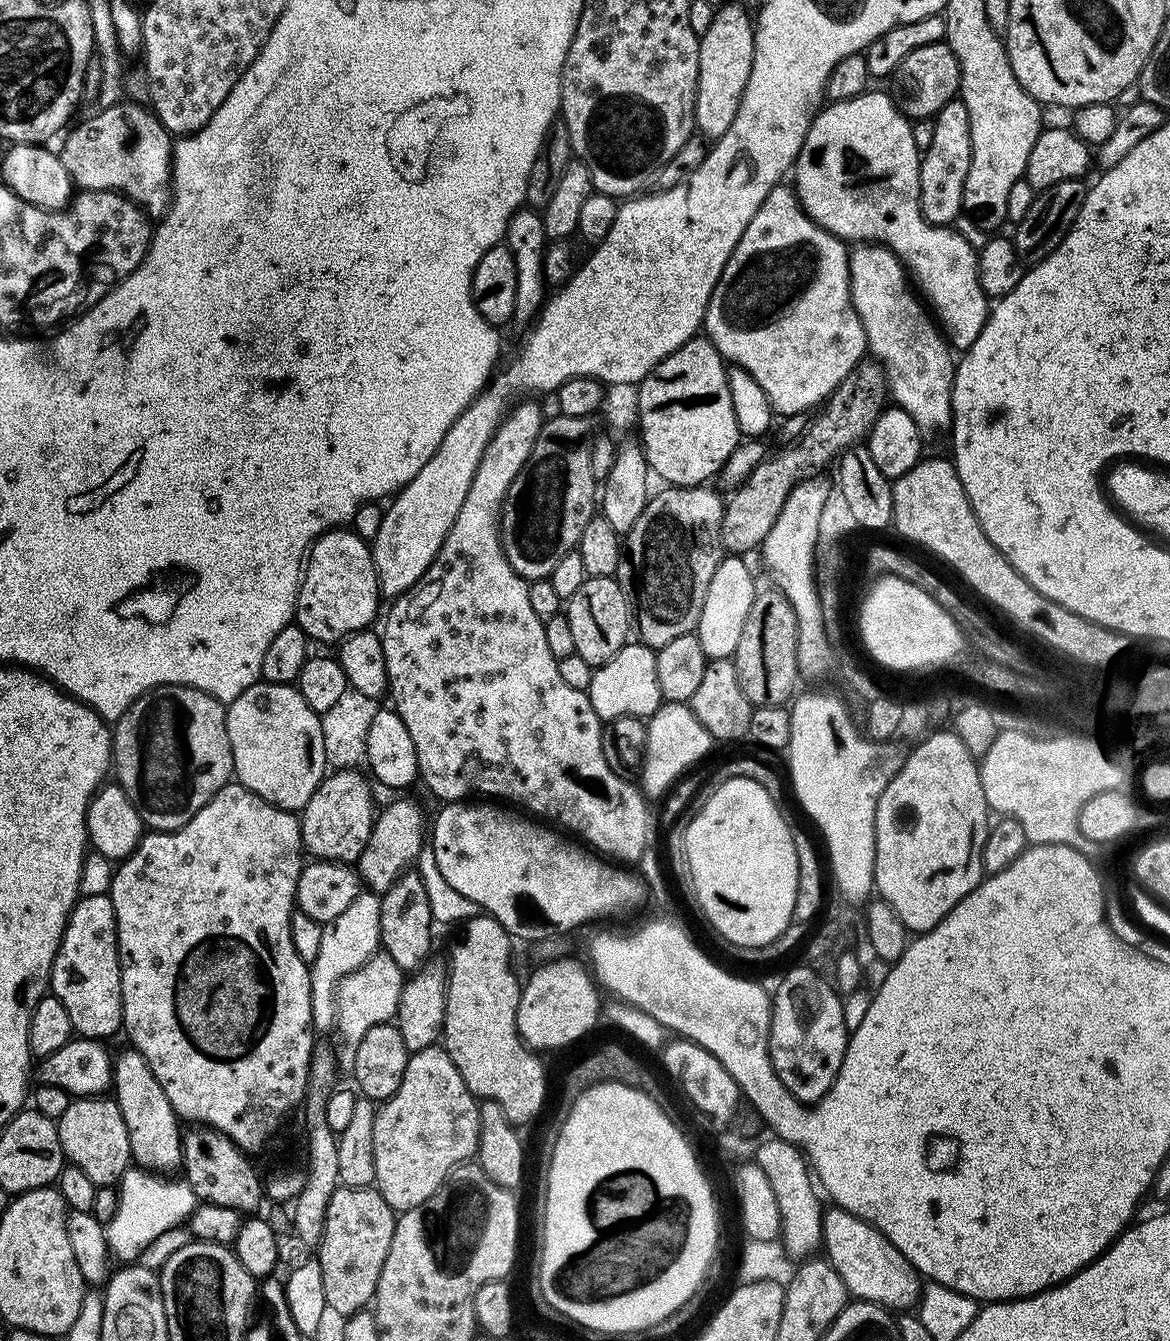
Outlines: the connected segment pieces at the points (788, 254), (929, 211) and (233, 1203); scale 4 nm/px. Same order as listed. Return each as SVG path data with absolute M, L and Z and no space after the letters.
M781 182L774 190L770 190L770 194L766 194L758 214L754 214L754 218L750 218L750 226L746 226L746 230L742 230L742 238L738 238L738 246L734 246L718 282L710 294L710 302L706 306L702 325L707 339L711 340L712 345L720 351L725 361L729 365L746 370L746 374L750 374L750 378L754 378L754 382L758 382L758 386L762 386L762 390L766 390L766 398L770 402L773 413L784 418L807 413L807 408L812 408L815 404L823 405L835 388L855 370L857 364L865 359L868 352L868 335L858 318L856 307L852 304L852 286L848 273L849 245L814 223L804 213L804 207L800 204L800 199L797 198L795 191L789 185L787 188L786 185L787 183Z
M953 98L938 110L934 117L934 139L920 158L920 209L922 214L932 224L937 226L952 226L959 221L964 212L964 187L966 174L970 174L970 158L972 143L970 142L970 114L966 114L963 100Z
M192 1126L192 1128L183 1133L184 1141L184 1159L182 1161L182 1176L187 1181L189 1187L192 1188L196 1195L197 1201L205 1204L213 1204L214 1206L230 1206L230 1210L241 1214L252 1214L257 1211L256 1208L260 1203L266 1200L266 1184L256 1173L256 1168L251 1164L249 1153L242 1151L235 1142L230 1138L226 1138L226 1134L222 1134L218 1130L207 1126Z

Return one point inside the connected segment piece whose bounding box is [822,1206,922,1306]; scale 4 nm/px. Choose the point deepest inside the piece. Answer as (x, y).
(872, 1267)

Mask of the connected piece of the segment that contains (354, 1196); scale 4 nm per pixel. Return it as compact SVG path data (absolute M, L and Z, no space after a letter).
M341 1186L336 1189L330 1198L330 1206L326 1206L324 1229L318 1245L329 1313L337 1312L340 1318L347 1318L355 1312L365 1311L375 1301L378 1274L382 1274L382 1262L386 1262L386 1253L394 1239L396 1218L397 1213L375 1187Z

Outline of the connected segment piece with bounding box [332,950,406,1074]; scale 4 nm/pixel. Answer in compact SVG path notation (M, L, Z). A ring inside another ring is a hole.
M378 950L358 970L341 976L336 986L336 1023L334 1030L338 1032L338 1036L336 1048L334 1047L332 1052L337 1069L341 1073L350 1074L352 1072L358 1045L362 1042L362 1037L366 1031L373 1026L387 1024L395 1019L405 979L406 974L398 966L398 962L395 962L394 958L383 950Z

